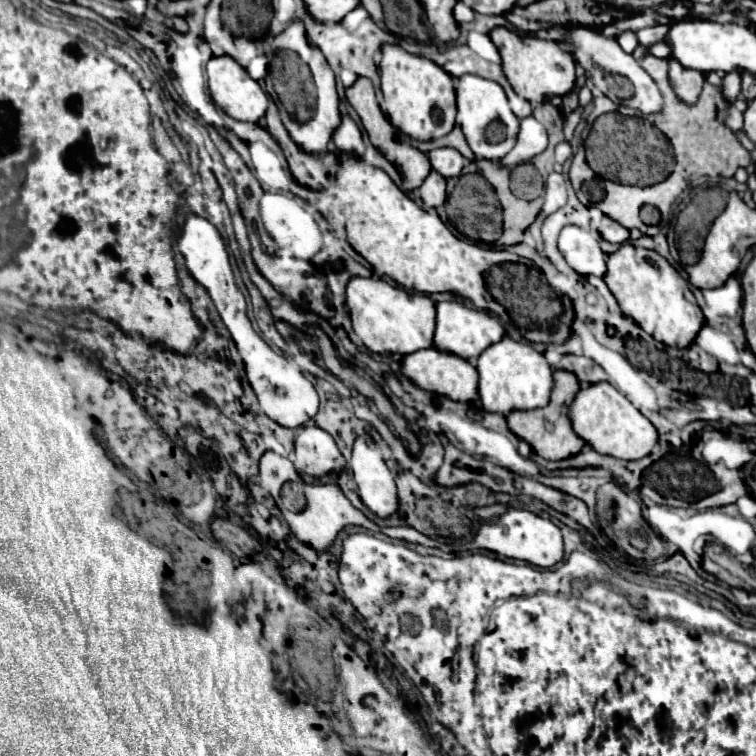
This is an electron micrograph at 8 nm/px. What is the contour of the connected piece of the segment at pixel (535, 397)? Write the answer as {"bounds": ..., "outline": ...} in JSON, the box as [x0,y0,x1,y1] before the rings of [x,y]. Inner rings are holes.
{"bounds":[478,336,554,416],"outline":[[[504,336],[498,344],[492,344],[478,358],[478,394],[480,404],[486,412],[498,412],[508,416],[514,410],[544,408],[550,402],[550,392],[554,388],[552,368],[542,352],[534,350],[528,342],[516,342]]]}

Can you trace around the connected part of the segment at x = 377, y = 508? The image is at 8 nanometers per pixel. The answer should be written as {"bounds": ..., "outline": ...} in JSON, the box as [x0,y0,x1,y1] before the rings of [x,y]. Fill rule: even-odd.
{"bounds":[350,434,398,518],"outline":[[[368,434],[356,438],[350,458],[350,470],[354,482],[358,484],[358,496],[376,516],[386,518],[396,512],[398,498],[394,476],[384,464],[380,448]]]}

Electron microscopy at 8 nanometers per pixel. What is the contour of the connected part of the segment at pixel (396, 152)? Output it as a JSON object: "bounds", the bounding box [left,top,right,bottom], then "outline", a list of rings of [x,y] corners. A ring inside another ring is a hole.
{"bounds":[346,78,430,192],"outline":[[[358,78],[358,80],[346,90],[346,98],[348,98],[348,102],[352,104],[352,108],[358,112],[358,116],[360,116],[360,120],[362,120],[362,126],[366,128],[366,132],[368,132],[368,136],[370,136],[370,142],[372,142],[372,144],[378,148],[378,152],[380,152],[388,162],[392,162],[392,164],[398,168],[398,172],[404,176],[404,178],[402,178],[402,188],[404,188],[406,192],[418,188],[418,186],[424,182],[424,178],[430,174],[430,162],[428,162],[428,158],[426,158],[424,152],[420,152],[420,150],[416,150],[414,146],[410,146],[410,144],[406,144],[406,142],[400,142],[400,140],[396,138],[396,130],[394,130],[392,124],[382,116],[382,110],[380,110],[378,102],[376,102],[376,94],[374,94],[374,88],[372,88],[372,82],[370,82],[368,78]]]}

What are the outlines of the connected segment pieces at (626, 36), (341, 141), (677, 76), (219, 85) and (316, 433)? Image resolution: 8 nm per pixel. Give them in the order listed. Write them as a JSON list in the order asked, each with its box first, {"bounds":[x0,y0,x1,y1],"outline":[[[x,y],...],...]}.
[{"bounds":[618,32,638,54],"outline":[[[624,32],[622,36],[618,36],[618,44],[620,44],[620,48],[622,48],[624,52],[632,54],[632,52],[636,50],[636,46],[638,46],[638,38],[636,38],[634,32]]]},{"bounds":[334,114,364,156],"outline":[[[342,114],[342,122],[340,126],[336,128],[334,136],[334,146],[336,146],[336,152],[350,152],[354,156],[362,156],[364,154],[364,142],[362,142],[362,134],[360,134],[360,128],[356,126],[356,122]]]},{"bounds":[668,58,706,104],"outline":[[[670,58],[668,60],[668,66],[670,66],[670,82],[676,90],[676,94],[688,102],[688,104],[694,104],[702,92],[702,86],[706,82],[706,76],[698,70],[688,70],[684,68],[678,60]]]},{"bounds":[206,56,268,122],"outline":[[[218,56],[210,58],[206,64],[206,74],[208,74],[208,90],[216,106],[220,106],[228,116],[242,120],[242,122],[258,122],[266,108],[268,108],[268,96],[262,92],[256,80],[248,76],[248,72],[230,56]]]},{"bounds":[294,426,344,478],"outline":[[[302,426],[294,438],[294,448],[298,458],[294,463],[300,473],[320,478],[344,468],[344,456],[334,438],[318,426]]]}]

